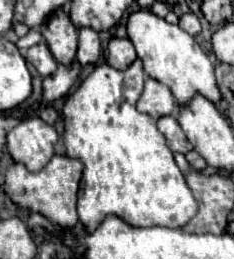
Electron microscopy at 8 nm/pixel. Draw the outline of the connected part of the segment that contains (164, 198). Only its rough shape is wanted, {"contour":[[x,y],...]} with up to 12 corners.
{"contour":[[141,59],[103,63],[63,107],[85,165],[77,213],[185,227],[197,201],[135,109]]}

